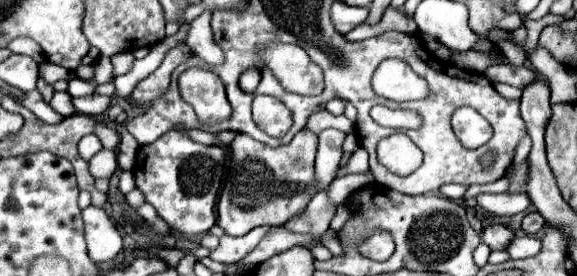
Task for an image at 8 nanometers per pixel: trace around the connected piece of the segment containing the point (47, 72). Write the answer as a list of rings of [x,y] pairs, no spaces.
[[[41,62],[39,64],[39,76],[43,76],[49,84],[55,84],[57,80],[71,80],[71,78],[75,78],[75,72],[73,74],[69,74],[65,68],[61,68],[61,66],[55,66],[55,64],[51,64],[51,62]]]

